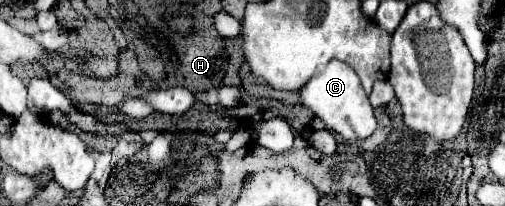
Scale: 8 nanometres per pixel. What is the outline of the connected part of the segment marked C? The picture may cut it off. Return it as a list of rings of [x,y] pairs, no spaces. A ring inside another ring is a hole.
[[[329,61],[319,73],[315,73],[299,91],[301,105],[311,109],[315,117],[319,117],[329,131],[337,133],[347,143],[363,141],[375,131],[375,115],[369,103],[367,93],[363,91],[357,73],[343,61]]]

